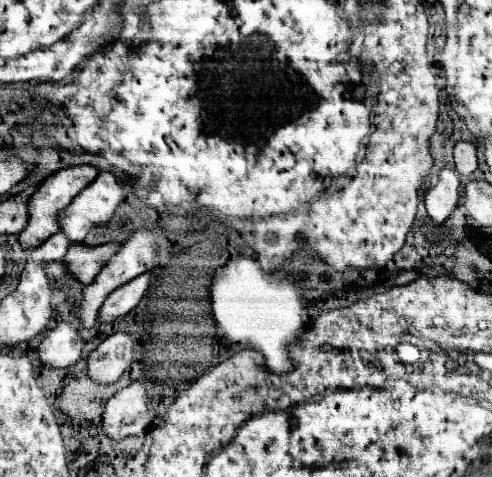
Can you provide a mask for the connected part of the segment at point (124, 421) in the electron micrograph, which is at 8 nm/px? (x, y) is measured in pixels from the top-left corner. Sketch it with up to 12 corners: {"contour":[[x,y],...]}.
{"contour":[[146,381],[108,399],[102,431],[110,443],[152,425]]}

